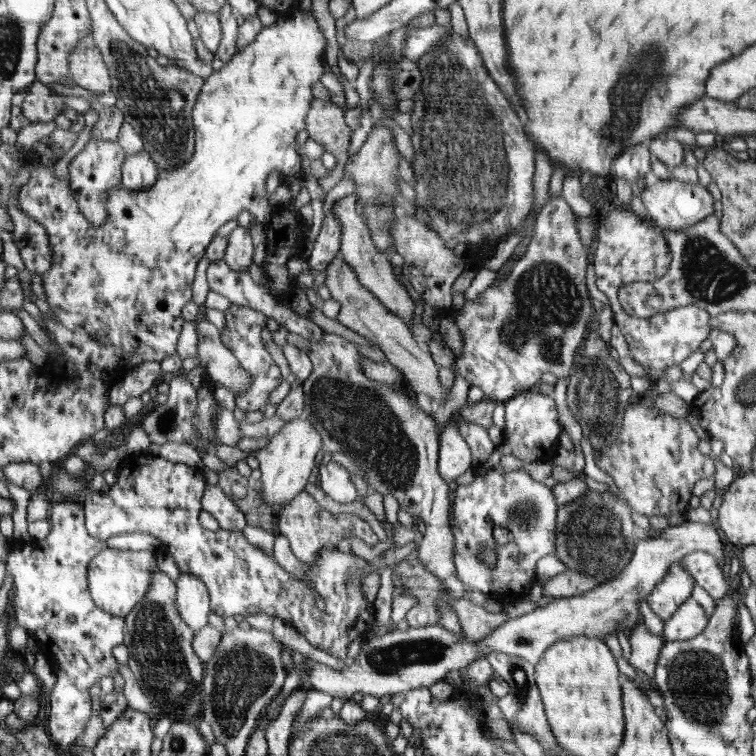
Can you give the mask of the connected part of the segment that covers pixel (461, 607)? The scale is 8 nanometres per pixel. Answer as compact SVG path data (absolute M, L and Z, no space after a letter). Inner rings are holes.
M453 598L453 609L458 615L463 634L473 642L480 642L509 619L508 613L492 613L465 598Z

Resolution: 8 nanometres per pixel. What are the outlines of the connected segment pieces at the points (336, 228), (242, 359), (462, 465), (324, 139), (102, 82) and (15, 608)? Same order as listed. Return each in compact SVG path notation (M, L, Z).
M331 212L323 220L322 227L313 243L313 250L306 259L315 276L332 262L341 250L342 229L340 221Z
M232 304L231 307L224 312L226 319L226 327L224 335L221 336L221 341L224 345L230 346L230 350L234 356L239 360L240 365L250 372L250 390L246 395L237 399L237 407L244 411L264 411L268 405L270 394L280 386L283 378L279 367L276 365L260 335L261 330L266 326L267 316L262 314L255 314L248 310L248 308L241 308L239 305Z
M448 422L440 432L440 473L443 479L449 483L462 476L470 466L472 458L470 456L469 444L464 442L464 436L460 436L456 424Z
M315 98L305 118L305 130L309 137L324 146L337 158L336 166L325 177L319 178L322 190L327 193L344 178L350 137L353 133L346 122L340 101L331 102Z
M90 26L88 37L77 45L77 54L71 57L69 76L75 84L90 92L108 92L112 89L112 75L101 49L94 45L94 31Z
M68 497L64 502L53 502L50 508L49 523L51 531L44 540L22 543L14 540L8 558L9 575L14 579L10 591L8 607L13 612L12 626L24 626L29 636L38 645L37 651L48 659L53 668L56 682L49 694L50 714L47 717L46 731L52 743L60 750L66 750L74 743L90 720L90 686L99 684L100 678L112 676L118 671L118 662L112 656L112 648L122 644L124 618L111 615L93 601L89 590L89 562L110 548L110 542L94 538L85 527L85 512L78 499Z

